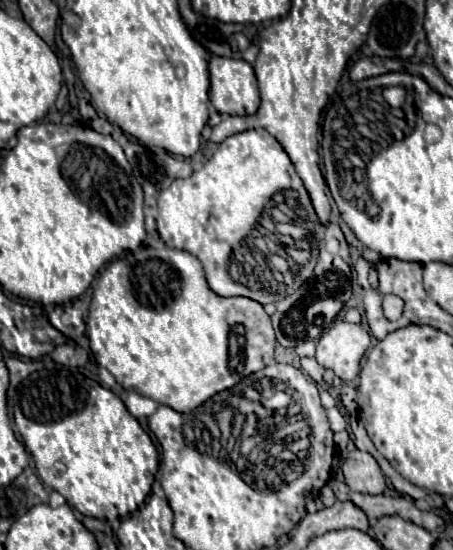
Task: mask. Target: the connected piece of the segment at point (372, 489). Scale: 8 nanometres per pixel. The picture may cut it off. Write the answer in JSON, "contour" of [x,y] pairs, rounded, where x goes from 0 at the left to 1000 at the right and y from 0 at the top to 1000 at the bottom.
{"contour":[[[784,816],[753,842],[753,856],[762,864],[762,878],[788,896],[837,900],[850,893],[850,867],[815,824]]]}

